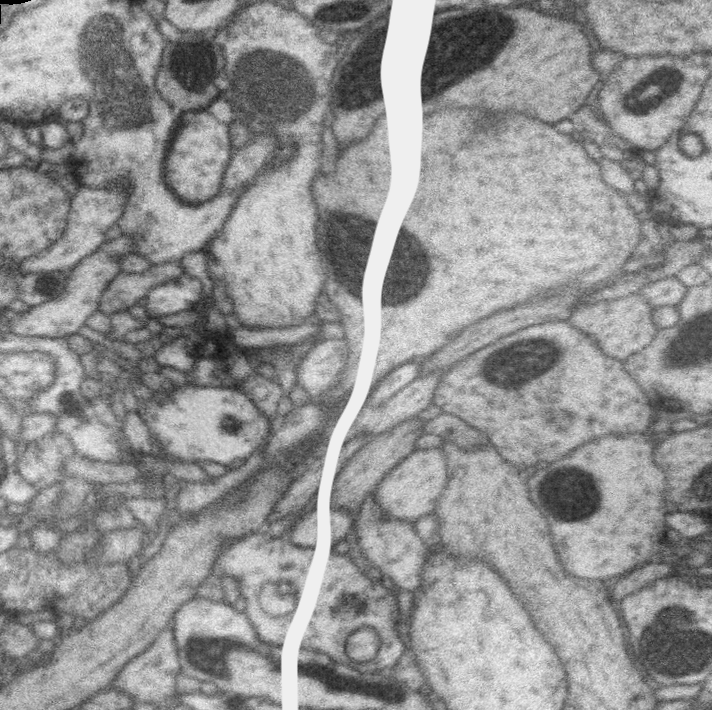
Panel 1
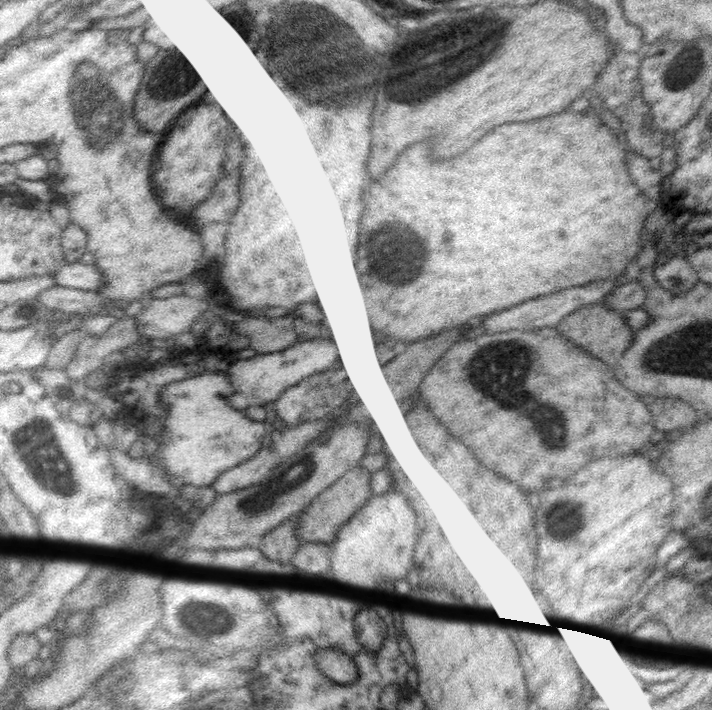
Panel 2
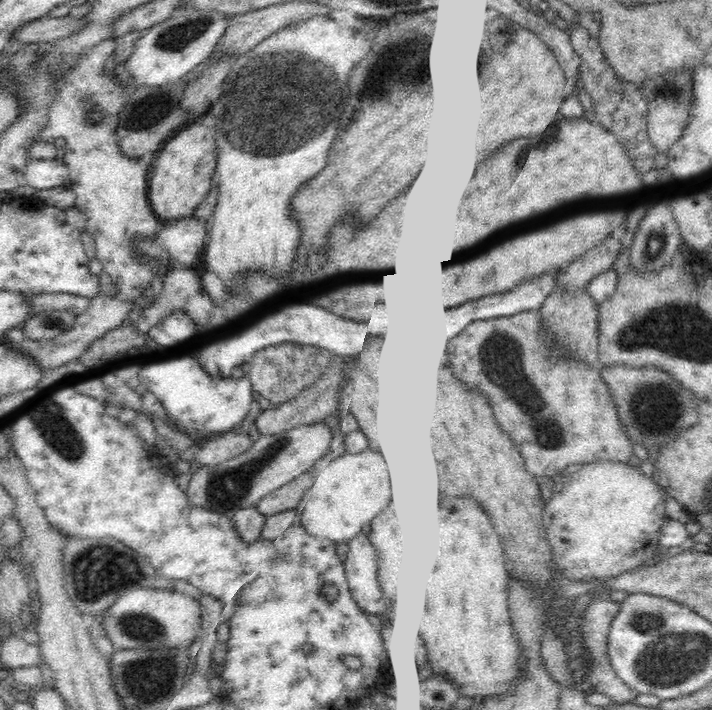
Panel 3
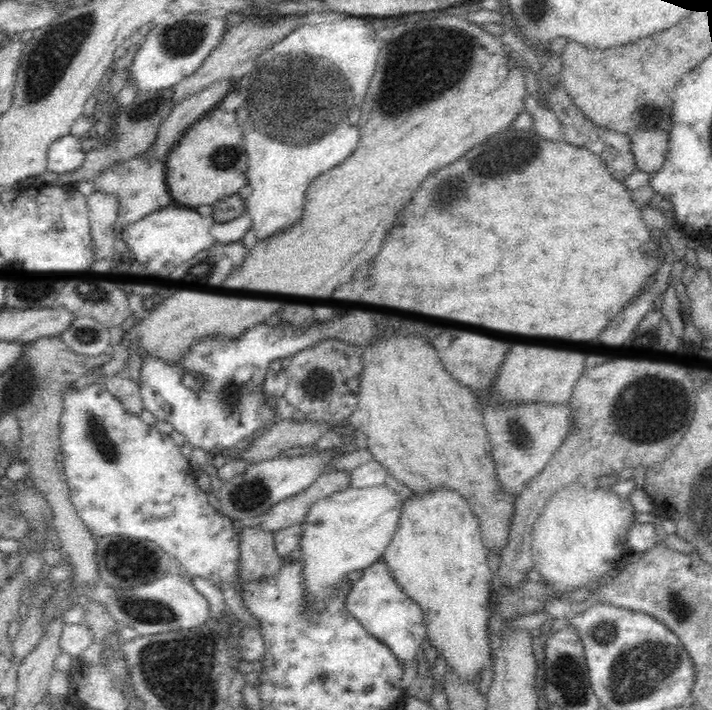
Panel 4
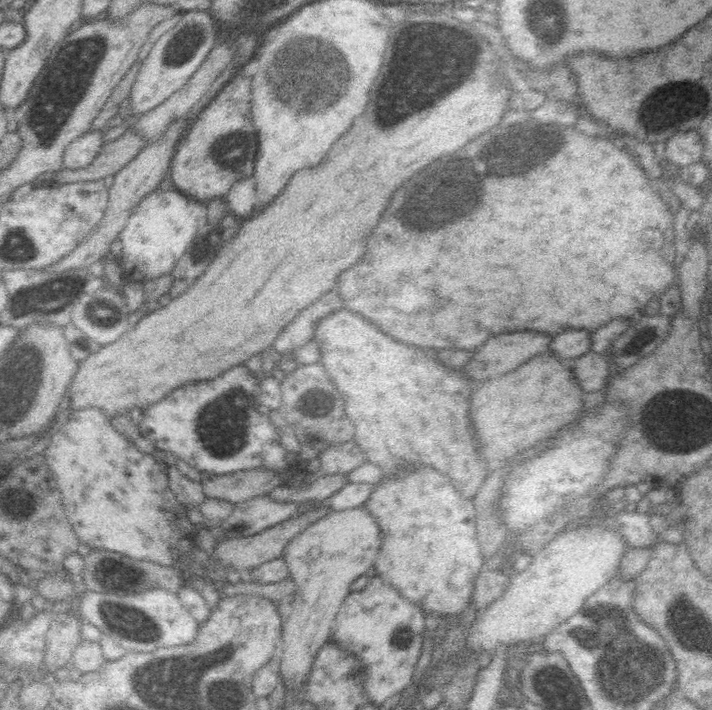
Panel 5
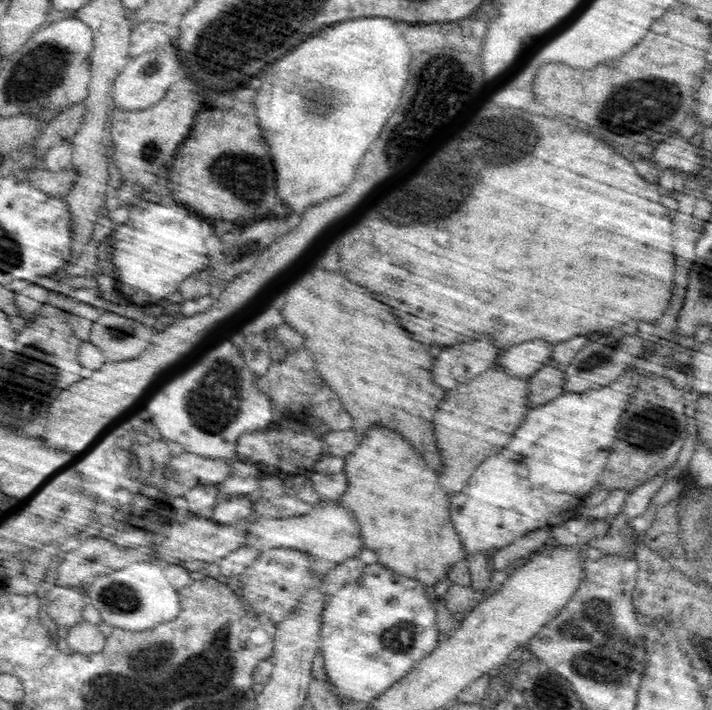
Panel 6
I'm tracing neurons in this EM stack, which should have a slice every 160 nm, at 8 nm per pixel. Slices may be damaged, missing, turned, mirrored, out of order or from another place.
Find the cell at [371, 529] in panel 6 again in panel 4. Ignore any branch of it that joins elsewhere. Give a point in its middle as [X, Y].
[438, 556]

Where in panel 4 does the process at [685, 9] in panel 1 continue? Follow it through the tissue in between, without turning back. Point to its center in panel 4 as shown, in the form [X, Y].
[622, 88]

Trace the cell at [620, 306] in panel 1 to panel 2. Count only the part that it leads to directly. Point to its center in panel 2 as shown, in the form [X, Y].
[601, 331]

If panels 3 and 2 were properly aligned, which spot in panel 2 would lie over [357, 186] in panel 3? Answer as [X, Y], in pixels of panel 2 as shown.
[404, 162]

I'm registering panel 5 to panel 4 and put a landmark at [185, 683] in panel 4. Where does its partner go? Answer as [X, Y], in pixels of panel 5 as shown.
[186, 705]

